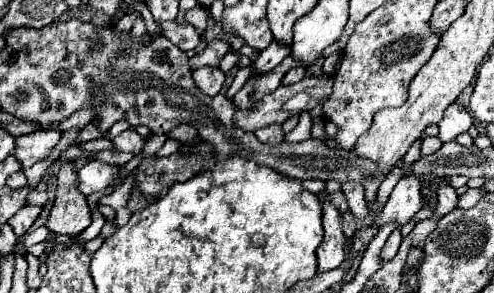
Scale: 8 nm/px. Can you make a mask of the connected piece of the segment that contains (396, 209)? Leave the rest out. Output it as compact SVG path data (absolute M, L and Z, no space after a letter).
M412 174L404 176L392 190L388 204L376 218L376 224L383 226L394 220L400 224L406 224L424 206L420 188L422 188L422 182L418 180L418 176L412 176Z

